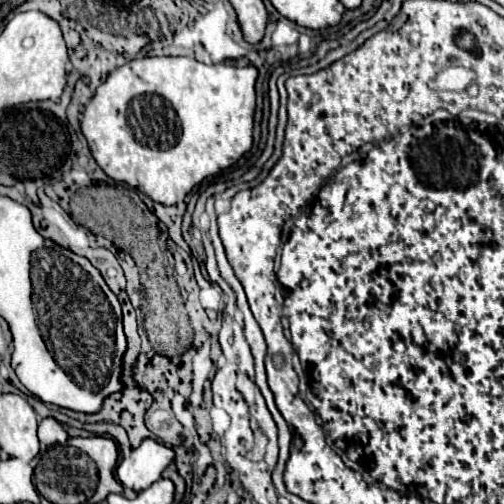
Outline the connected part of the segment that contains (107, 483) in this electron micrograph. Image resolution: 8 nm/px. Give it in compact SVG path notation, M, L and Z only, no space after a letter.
M100 435L72 437L72 439L68 439L68 445L84 451L98 465L98 477L100 477L100 481L98 481L98 489L92 495L90 503L104 501L108 493L122 493L122 485L114 477L118 449L116 449L116 443L110 437L100 437Z

